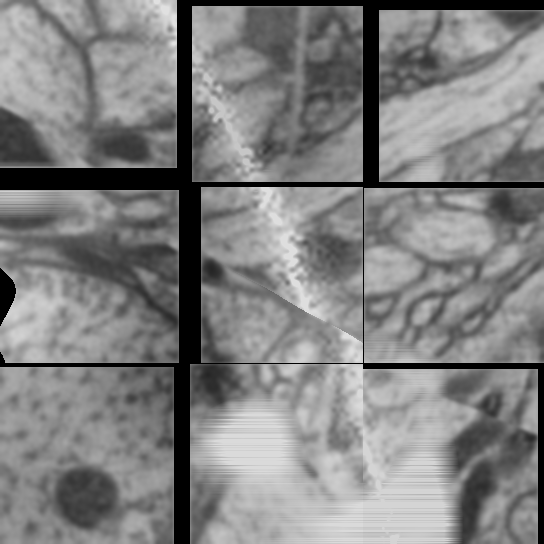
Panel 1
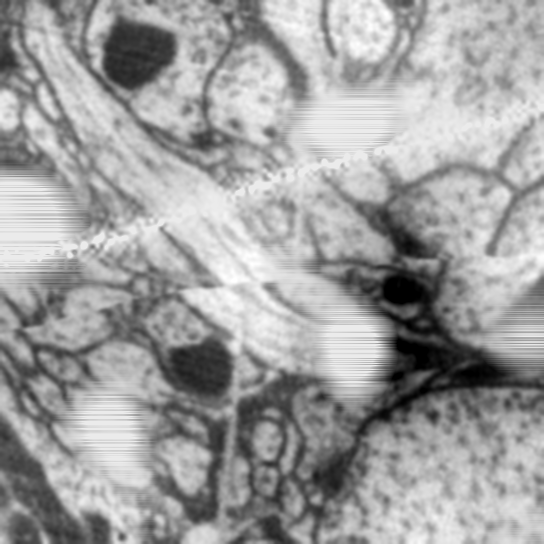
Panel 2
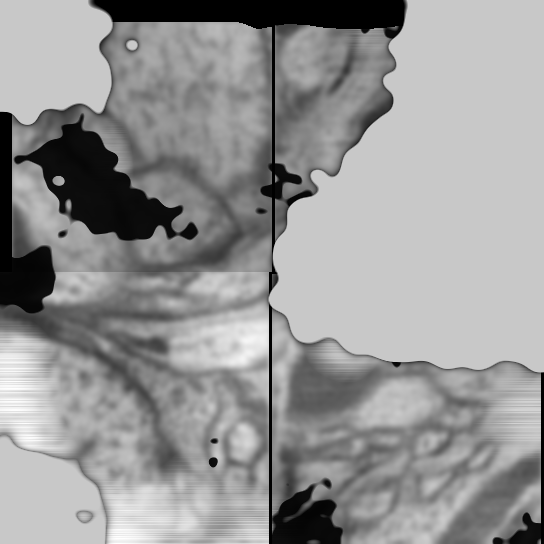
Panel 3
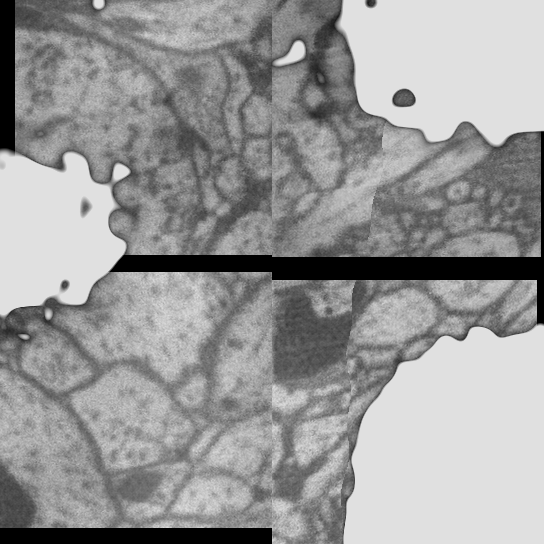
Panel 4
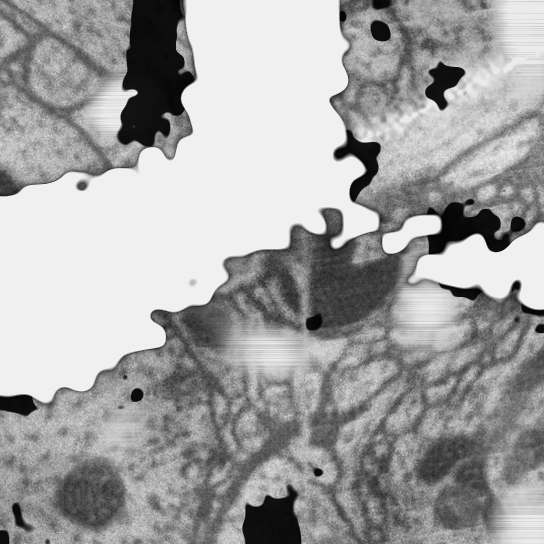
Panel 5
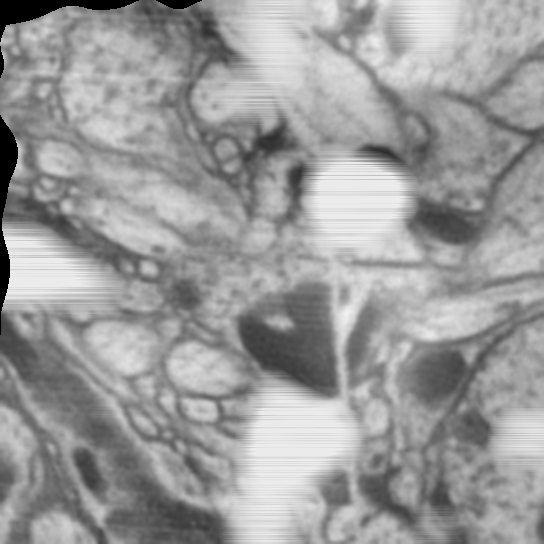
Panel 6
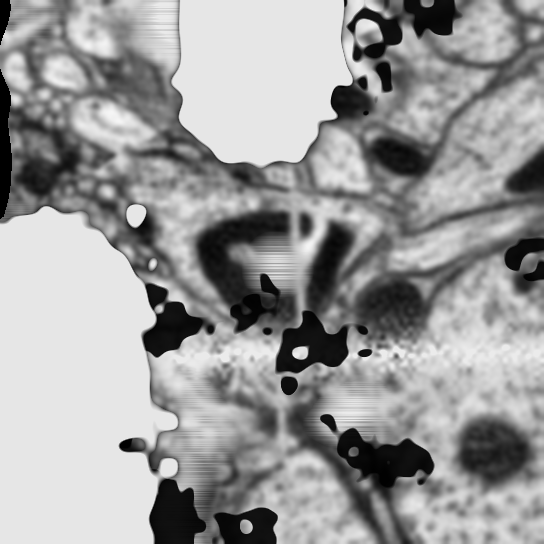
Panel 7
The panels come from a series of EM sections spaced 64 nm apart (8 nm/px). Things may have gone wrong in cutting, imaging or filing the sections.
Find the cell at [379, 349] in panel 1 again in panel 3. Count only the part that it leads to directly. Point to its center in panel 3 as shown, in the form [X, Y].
[380, 502]

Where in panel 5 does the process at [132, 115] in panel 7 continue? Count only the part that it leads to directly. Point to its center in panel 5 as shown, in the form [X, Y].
[481, 168]

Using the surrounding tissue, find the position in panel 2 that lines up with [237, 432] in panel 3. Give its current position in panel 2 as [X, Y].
[272, 434]

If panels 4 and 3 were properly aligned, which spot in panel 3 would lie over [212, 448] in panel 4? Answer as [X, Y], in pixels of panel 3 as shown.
[252, 252]

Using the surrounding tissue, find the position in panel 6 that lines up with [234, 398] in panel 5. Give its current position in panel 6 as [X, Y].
[421, 447]

